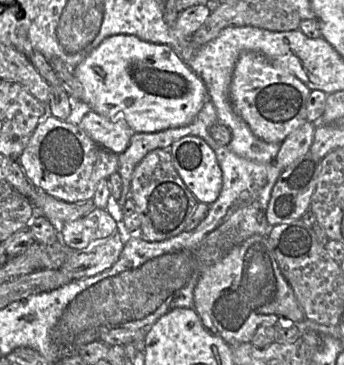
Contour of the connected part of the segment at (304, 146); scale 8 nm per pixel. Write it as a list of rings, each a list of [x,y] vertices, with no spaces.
[[[306,121],[281,143],[274,159],[277,167],[283,171],[295,160],[309,152],[317,124]]]

